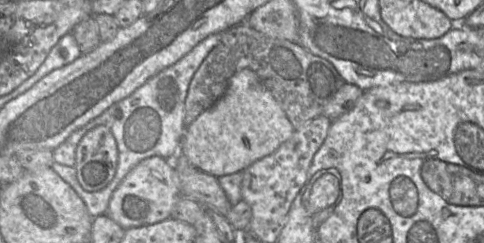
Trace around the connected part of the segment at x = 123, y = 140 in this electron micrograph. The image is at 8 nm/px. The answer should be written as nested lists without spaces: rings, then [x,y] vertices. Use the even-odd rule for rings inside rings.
[[[221,33],[208,35],[175,64],[154,75],[130,96],[113,104],[100,116],[75,130],[63,143],[53,150],[55,160],[52,164],[53,170],[75,190],[86,204],[92,217],[97,217],[107,212],[113,192],[140,161],[152,156],[160,156],[172,161],[174,157],[179,156],[180,145],[186,130],[184,125],[185,101],[190,82],[207,55],[219,43],[221,37]],[[116,111],[121,112],[120,118],[117,118]],[[99,125],[110,128],[116,140],[119,154],[118,165],[114,178],[105,188],[89,192],[81,187],[77,179],[75,168],[76,148],[82,137]]]

